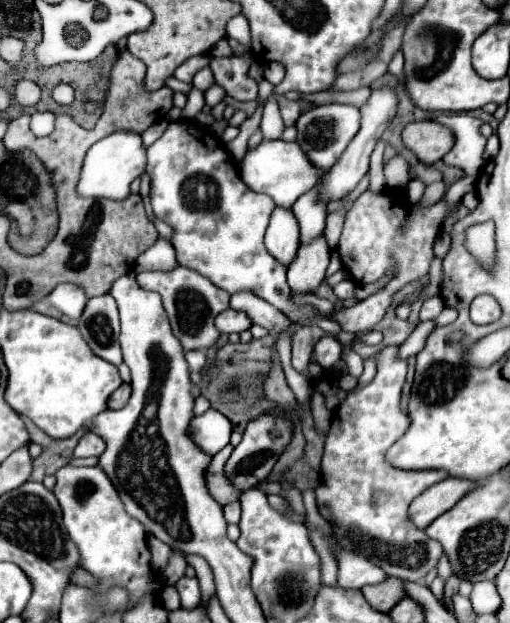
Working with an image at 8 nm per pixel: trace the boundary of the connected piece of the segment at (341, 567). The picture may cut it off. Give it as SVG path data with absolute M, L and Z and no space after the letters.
M338 537L336 541L336 559L338 559L338 585L344 589L362 589L364 585L378 585L388 575L382 573L372 561L366 561L360 553L350 553L342 549Z

